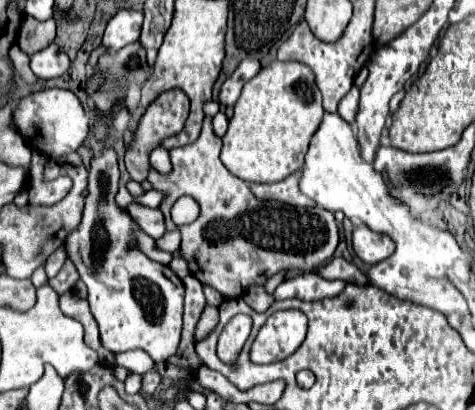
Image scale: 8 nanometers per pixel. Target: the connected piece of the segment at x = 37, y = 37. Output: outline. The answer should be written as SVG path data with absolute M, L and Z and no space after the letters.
M25 16L21 28L19 28L19 38L17 44L21 46L21 50L25 54L35 54L39 50L45 50L55 38L55 20L47 20L47 22L39 22L31 16Z

